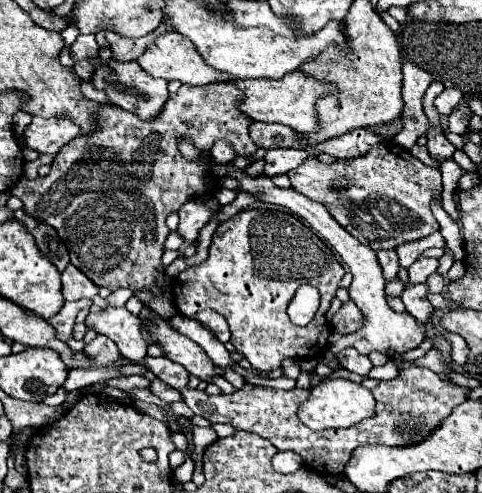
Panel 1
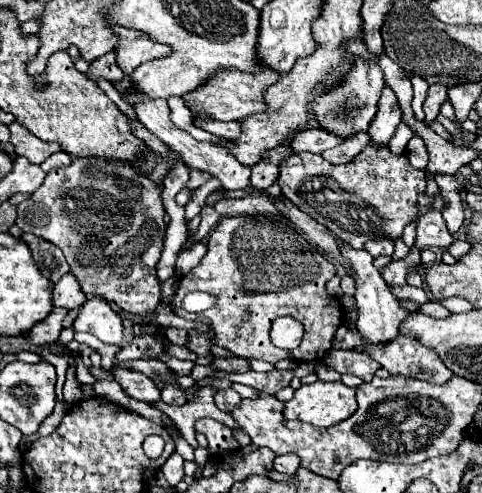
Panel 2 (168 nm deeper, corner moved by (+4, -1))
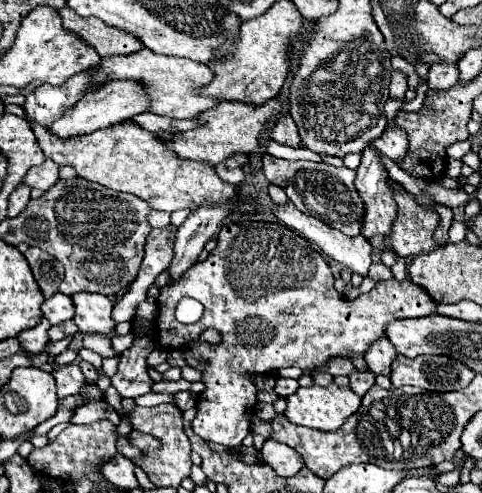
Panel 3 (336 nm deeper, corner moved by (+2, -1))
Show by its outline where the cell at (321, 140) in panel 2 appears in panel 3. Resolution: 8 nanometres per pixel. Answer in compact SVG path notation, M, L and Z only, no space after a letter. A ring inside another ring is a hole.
M289 114L285 116L279 116L275 126L271 128L269 132L271 138L275 138L275 142L283 144L283 146L291 146L291 148L301 148L301 142L299 142L299 132L297 132L297 126L295 122L291 120Z

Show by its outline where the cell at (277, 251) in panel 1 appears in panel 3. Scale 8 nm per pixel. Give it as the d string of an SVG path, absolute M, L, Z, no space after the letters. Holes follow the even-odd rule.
M231 222L223 224L217 236L217 248L207 256L205 262L193 264L179 284L171 288L163 288L159 300L159 316L155 326L159 328L159 342L165 348L177 348L185 352L185 360L189 366L199 366L203 370L205 392L197 402L197 416L191 422L197 436L203 440L211 440L223 446L239 446L243 438L249 434L249 422L243 418L245 408L253 408L257 402L257 388L249 380L253 374L267 374L279 368L297 366L301 370L311 370L315 366L325 364L333 356L349 356L351 352L363 354L367 346L383 334L383 326L391 320L399 318L421 318L435 312L437 302L427 296L413 282L397 282L387 280L379 282L369 294L363 294L355 300L343 298L333 288L333 276L327 260L299 234L289 230L277 222ZM181 296L193 296L205 306L201 324L181 324L175 320L175 306ZM215 328L221 334L219 344L209 342L193 342L207 330Z

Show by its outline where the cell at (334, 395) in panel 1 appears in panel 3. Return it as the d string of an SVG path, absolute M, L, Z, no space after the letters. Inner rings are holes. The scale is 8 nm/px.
M335 382L329 386L309 386L309 388L299 388L295 394L287 396L287 410L285 416L299 426L315 428L315 430L337 430L357 408L361 406L361 396L355 394L349 386L337 386Z

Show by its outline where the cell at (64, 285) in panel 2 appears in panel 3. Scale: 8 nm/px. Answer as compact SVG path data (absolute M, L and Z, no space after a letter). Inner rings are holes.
M57 292L57 294L53 294L51 298L47 298L47 300L43 302L41 312L43 312L43 316L45 316L51 324L61 324L61 322L73 318L75 308L73 308L69 296Z

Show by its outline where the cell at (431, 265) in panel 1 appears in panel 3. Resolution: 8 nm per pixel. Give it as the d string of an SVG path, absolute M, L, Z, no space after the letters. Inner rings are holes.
M383 262L373 264L373 266L369 268L369 276L371 276L375 282L379 282L379 280L391 280L391 278L393 278L391 268L387 268Z

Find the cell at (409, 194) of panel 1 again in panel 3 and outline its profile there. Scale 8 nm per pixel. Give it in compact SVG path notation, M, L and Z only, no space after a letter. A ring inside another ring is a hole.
M269 154L263 156L263 170L271 184L281 186L289 200L309 216L323 220L327 226L341 230L347 236L359 236L363 226L363 200L355 192L355 170L337 168L323 162L289 162L279 160Z

